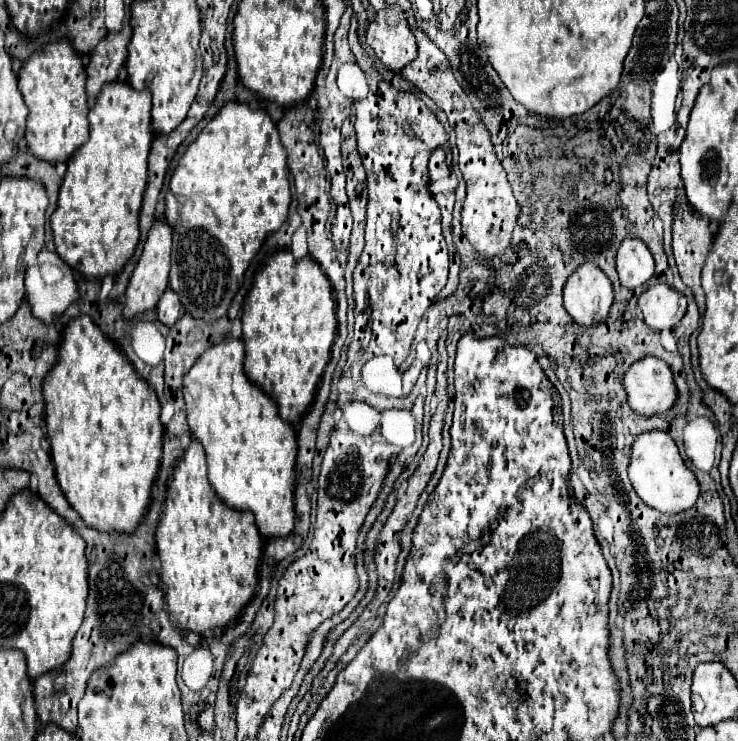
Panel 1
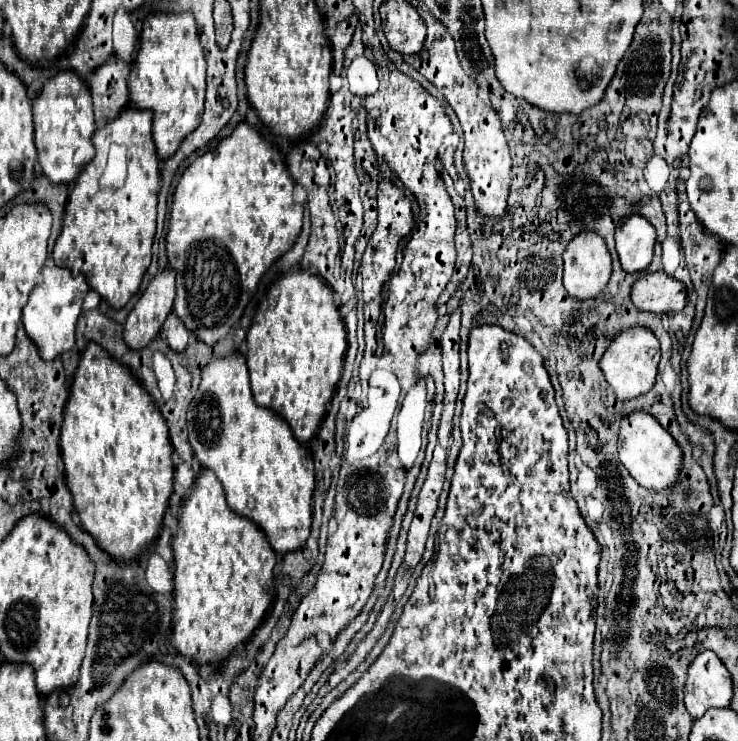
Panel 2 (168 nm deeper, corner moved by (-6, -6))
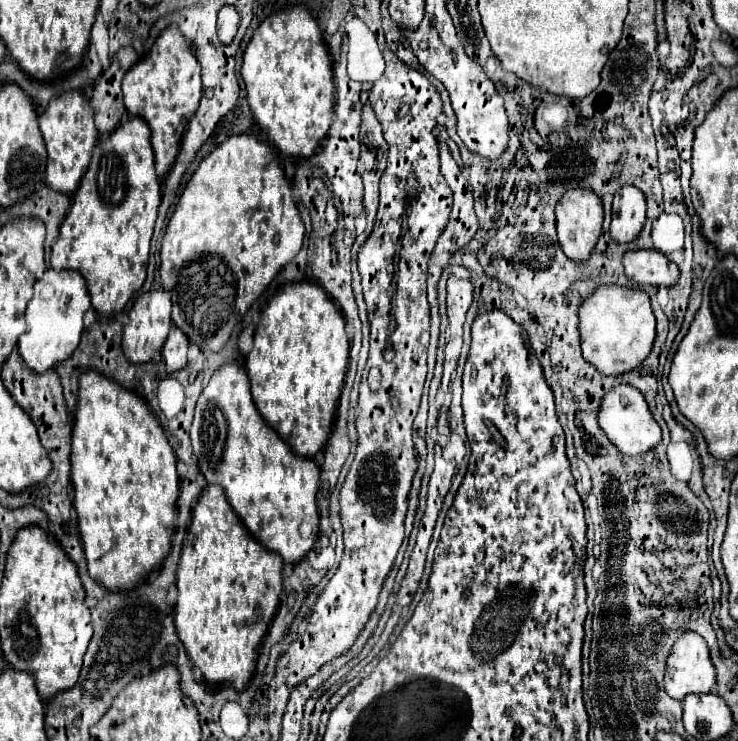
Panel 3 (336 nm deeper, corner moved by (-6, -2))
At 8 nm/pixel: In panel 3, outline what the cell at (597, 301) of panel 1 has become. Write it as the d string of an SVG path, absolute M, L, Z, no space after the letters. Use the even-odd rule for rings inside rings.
M572 188L566 190L564 196L558 200L556 208L556 224L558 224L558 240L568 258L576 262L586 262L590 256L590 250L594 248L594 242L598 240L600 228L602 228L602 200L592 192L584 188Z

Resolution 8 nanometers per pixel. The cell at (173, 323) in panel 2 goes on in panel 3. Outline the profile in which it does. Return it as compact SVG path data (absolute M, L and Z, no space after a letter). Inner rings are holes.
M172 326L170 334L168 334L168 340L162 348L162 360L164 360L168 372L176 372L176 370L186 368L186 364L188 364L186 350L188 350L186 334L182 334L182 330Z

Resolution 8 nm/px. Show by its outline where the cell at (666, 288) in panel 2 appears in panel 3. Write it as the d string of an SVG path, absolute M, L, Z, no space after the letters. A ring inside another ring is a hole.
M656 248L628 250L624 254L624 270L636 286L672 286L680 274L678 266Z

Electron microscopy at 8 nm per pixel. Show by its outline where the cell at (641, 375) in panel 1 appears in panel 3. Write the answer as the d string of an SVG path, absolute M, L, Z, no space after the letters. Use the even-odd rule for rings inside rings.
M602 284L594 288L588 298L578 308L578 332L580 332L580 348L584 360L588 360L598 372L602 374L622 374L640 366L652 350L656 338L656 318L650 308L650 298L642 288L630 286L616 286L616 284Z

